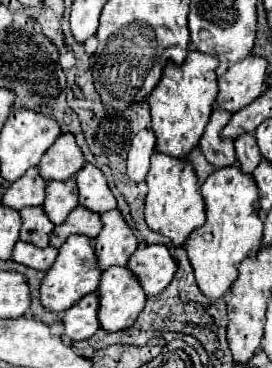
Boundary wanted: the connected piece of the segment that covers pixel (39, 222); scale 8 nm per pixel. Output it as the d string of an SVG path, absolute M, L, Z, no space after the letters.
M42 206L22 208L20 216L22 216L20 240L32 242L32 244L36 244L40 248L46 248L50 244L50 234L54 230L54 224L50 222L44 208Z

